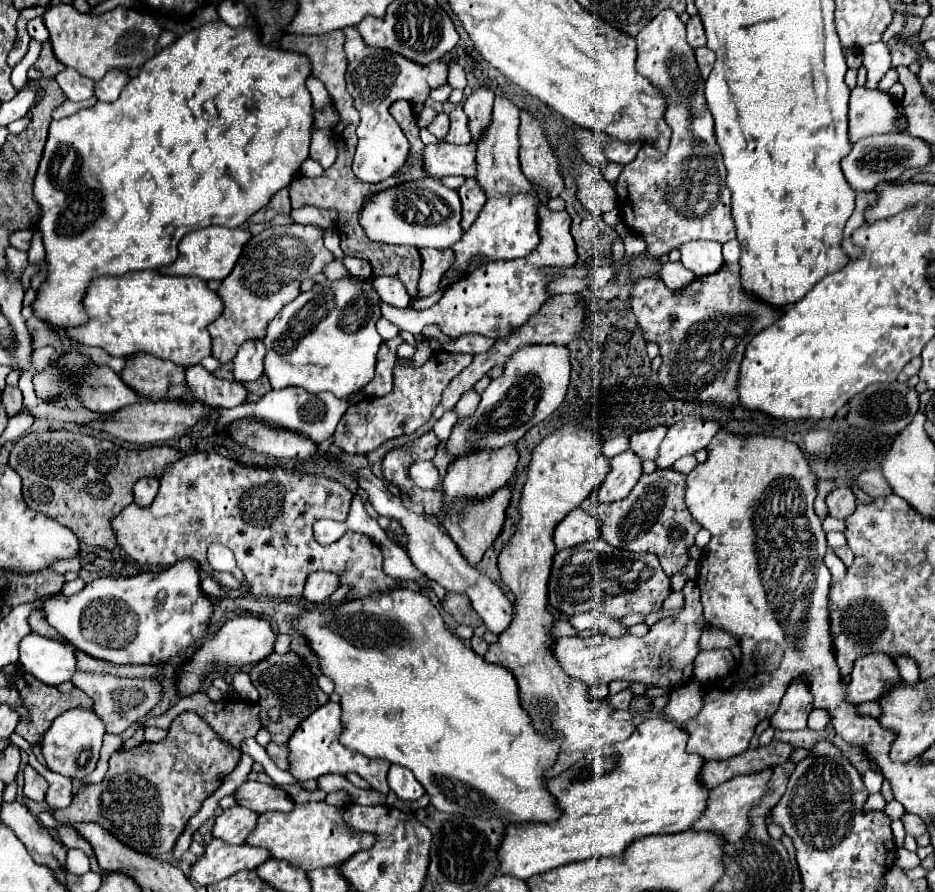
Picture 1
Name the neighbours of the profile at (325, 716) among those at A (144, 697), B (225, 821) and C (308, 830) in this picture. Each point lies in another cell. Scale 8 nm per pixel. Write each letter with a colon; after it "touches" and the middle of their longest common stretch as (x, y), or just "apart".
A: apart
B: apart
C: apart

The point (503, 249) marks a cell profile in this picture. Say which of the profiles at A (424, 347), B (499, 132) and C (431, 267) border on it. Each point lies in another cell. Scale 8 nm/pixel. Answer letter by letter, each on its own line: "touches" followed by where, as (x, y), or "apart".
A: apart
B: touches (513, 193)
C: touches (453, 256)

